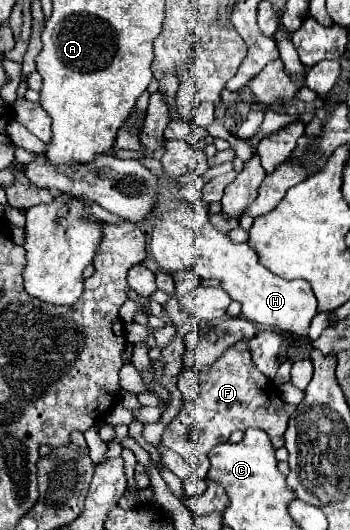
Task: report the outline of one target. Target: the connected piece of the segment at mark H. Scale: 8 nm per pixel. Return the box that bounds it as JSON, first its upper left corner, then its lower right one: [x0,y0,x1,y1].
[149,200,317,338]

